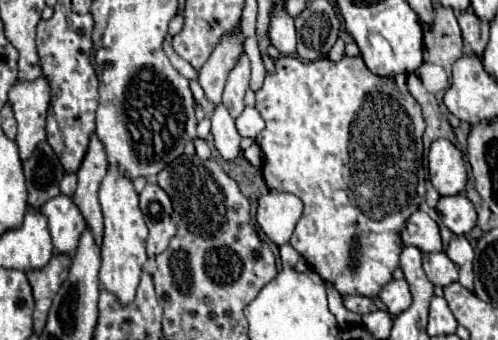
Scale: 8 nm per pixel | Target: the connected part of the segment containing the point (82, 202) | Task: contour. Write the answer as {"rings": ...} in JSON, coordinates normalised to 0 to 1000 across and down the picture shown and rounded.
{"rings":[[[185,397],[173,462],[153,509],[157,556],[149,568],[149,591],[153,591],[153,609],[161,615],[161,626],[169,632],[177,674],[185,674],[185,691],[193,697],[193,721],[205,715],[205,679],[209,679],[205,621],[201,621],[201,597],[197,597],[197,550],[201,550],[201,532],[209,526],[213,503],[217,503],[217,479],[213,479],[209,432],[193,409],[193,397]]]}

